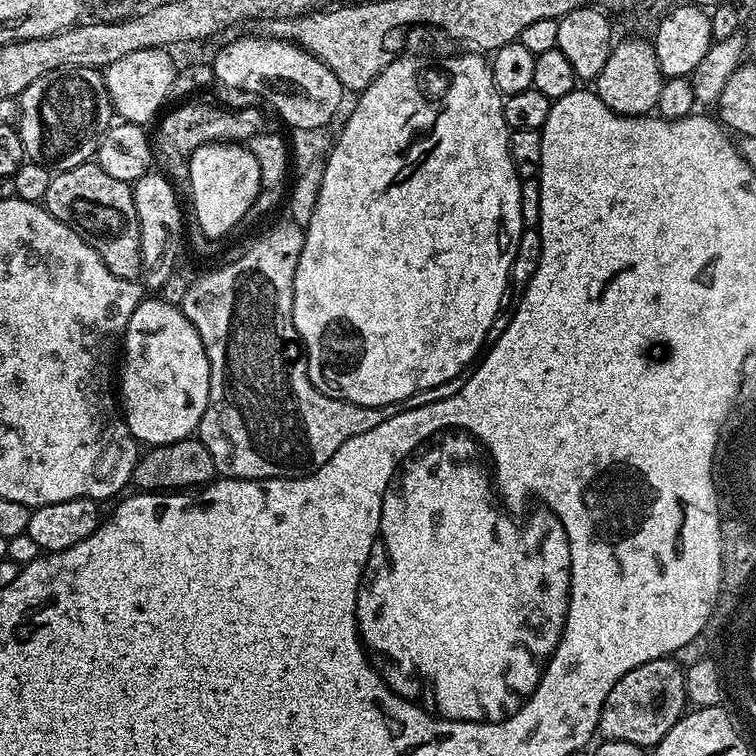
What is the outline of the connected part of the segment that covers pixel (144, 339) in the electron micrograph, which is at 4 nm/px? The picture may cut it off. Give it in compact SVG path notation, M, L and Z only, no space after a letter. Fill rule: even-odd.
M156 298L156 300L141 299L140 305L134 310L134 314L130 314L130 322L124 329L122 337L122 356L124 352L124 373L118 376L118 396L122 401L122 420L128 425L128 432L133 438L144 446L155 446L157 444L169 444L170 442L178 442L179 440L189 439L199 429L200 419L208 405L210 398L210 362L208 355L204 349L202 338L198 334L198 330L191 322L184 317L183 311L175 304L167 304L164 299Z

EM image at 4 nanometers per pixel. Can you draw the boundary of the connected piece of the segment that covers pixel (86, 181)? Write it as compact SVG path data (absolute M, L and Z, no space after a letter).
M85 162L65 172L56 172L42 204L54 218L69 224L116 276L132 278L141 271L138 220L129 181L110 178L99 164Z

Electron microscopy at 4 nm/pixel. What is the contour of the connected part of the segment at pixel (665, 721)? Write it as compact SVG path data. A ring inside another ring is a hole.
M665 658L646 662L618 678L600 708L598 732L604 740L621 740L651 749L678 723L686 712L686 697L684 672L674 661Z

